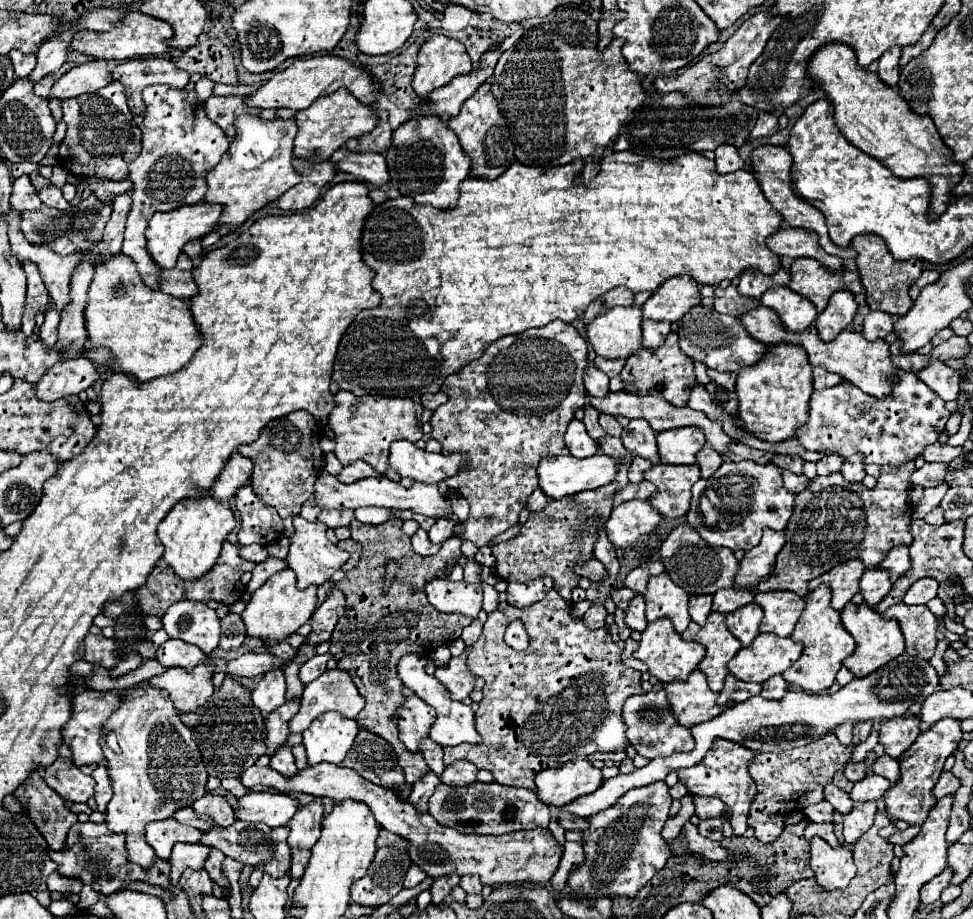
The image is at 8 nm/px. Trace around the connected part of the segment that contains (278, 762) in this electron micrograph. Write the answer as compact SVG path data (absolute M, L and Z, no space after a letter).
M282 744L282 748L278 748L278 752L274 752L274 756L270 756L270 766L284 776L292 776L298 772L298 768L294 764L294 754L284 744Z

